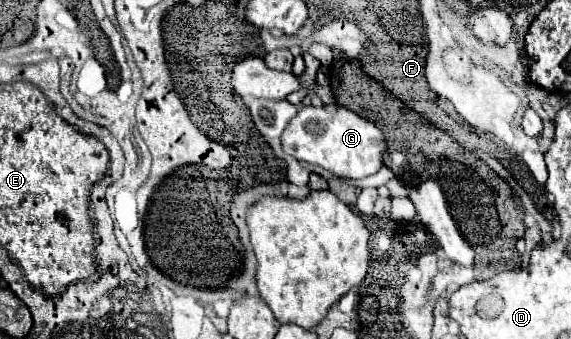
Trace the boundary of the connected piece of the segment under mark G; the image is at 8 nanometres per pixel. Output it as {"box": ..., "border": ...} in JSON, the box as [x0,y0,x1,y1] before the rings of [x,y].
{"box":[282,103,386,180],"border":[[[331,103],[320,108],[300,108],[282,132],[282,150],[300,162],[322,166],[338,178],[360,180],[376,174],[384,166],[382,156],[386,152],[386,140],[376,124]]]}

